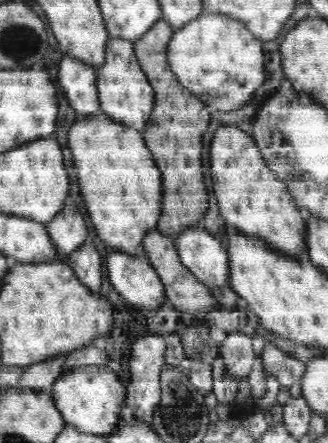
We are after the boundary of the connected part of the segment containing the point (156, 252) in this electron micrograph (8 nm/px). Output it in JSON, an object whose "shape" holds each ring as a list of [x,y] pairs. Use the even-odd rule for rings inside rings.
{"shape":[[[156,230],[144,238],[144,247],[142,256],[157,270],[162,282],[165,283],[166,302],[169,306],[191,314],[209,312],[218,307],[217,298],[210,293],[210,288],[198,281],[181,261],[181,255],[178,254],[177,245],[173,239]]]}

